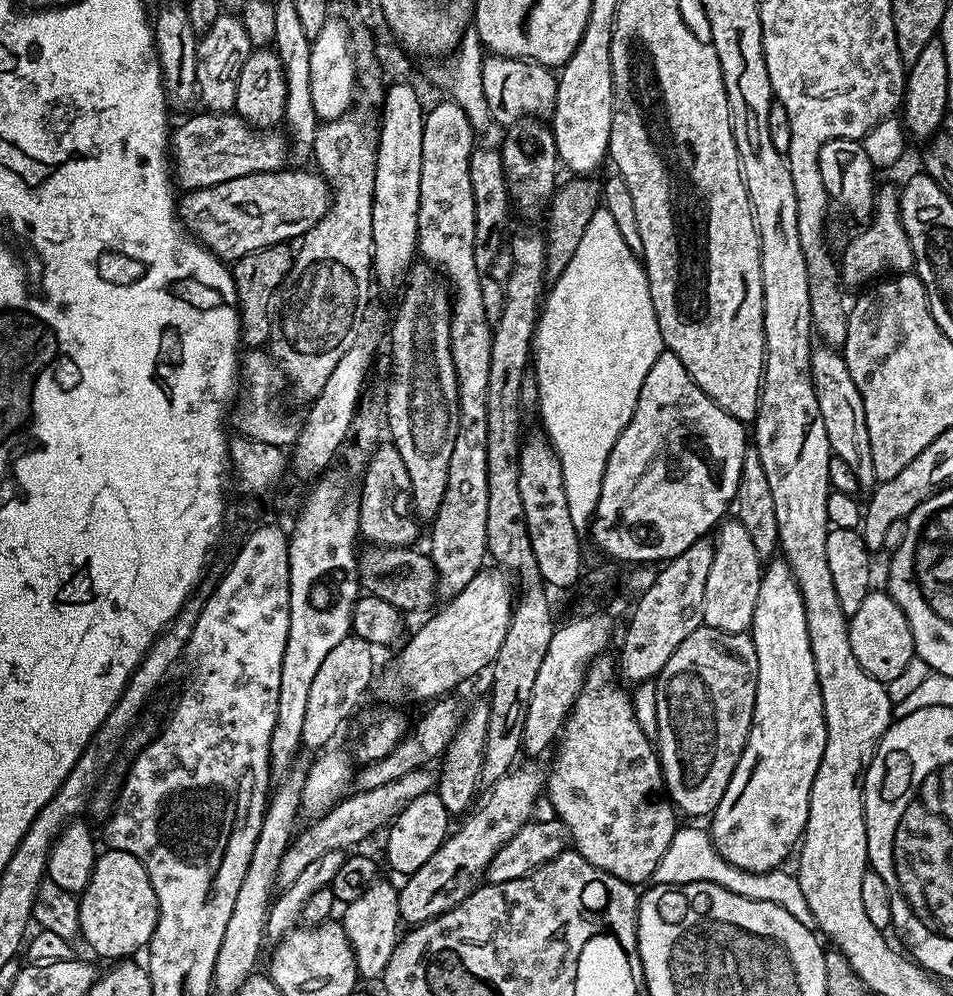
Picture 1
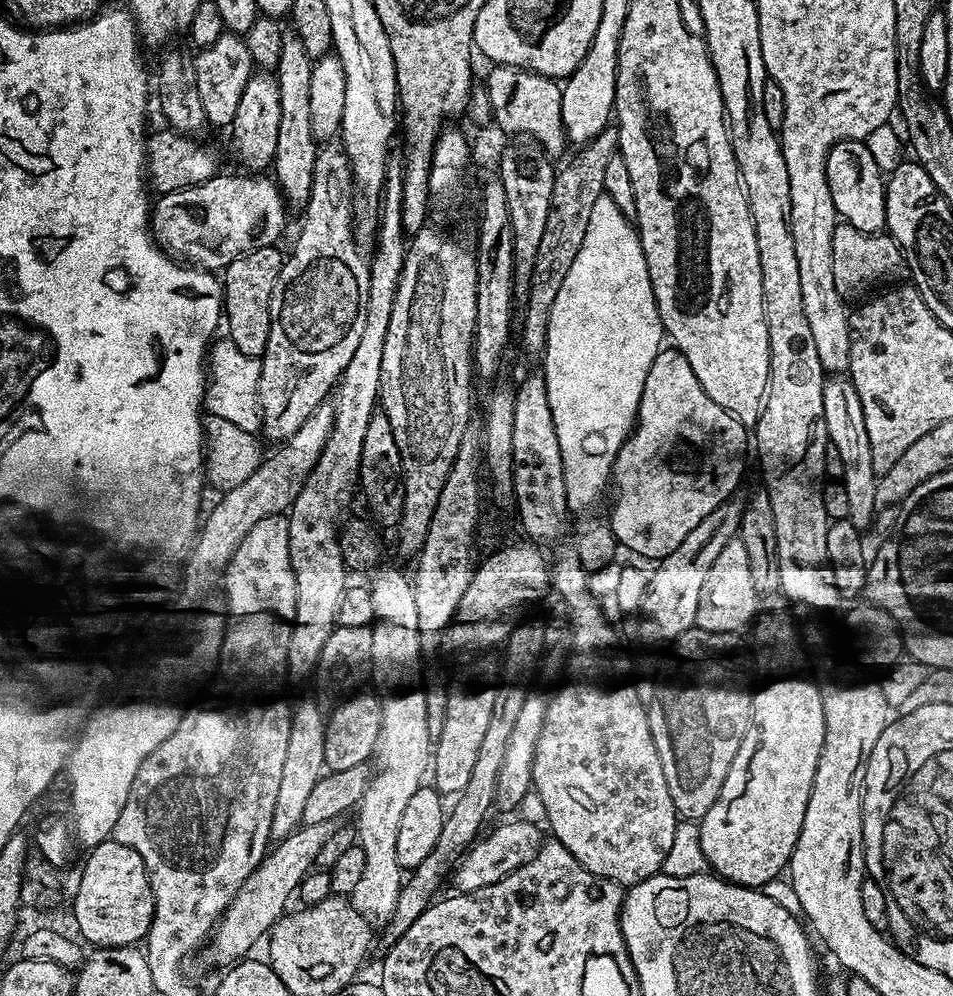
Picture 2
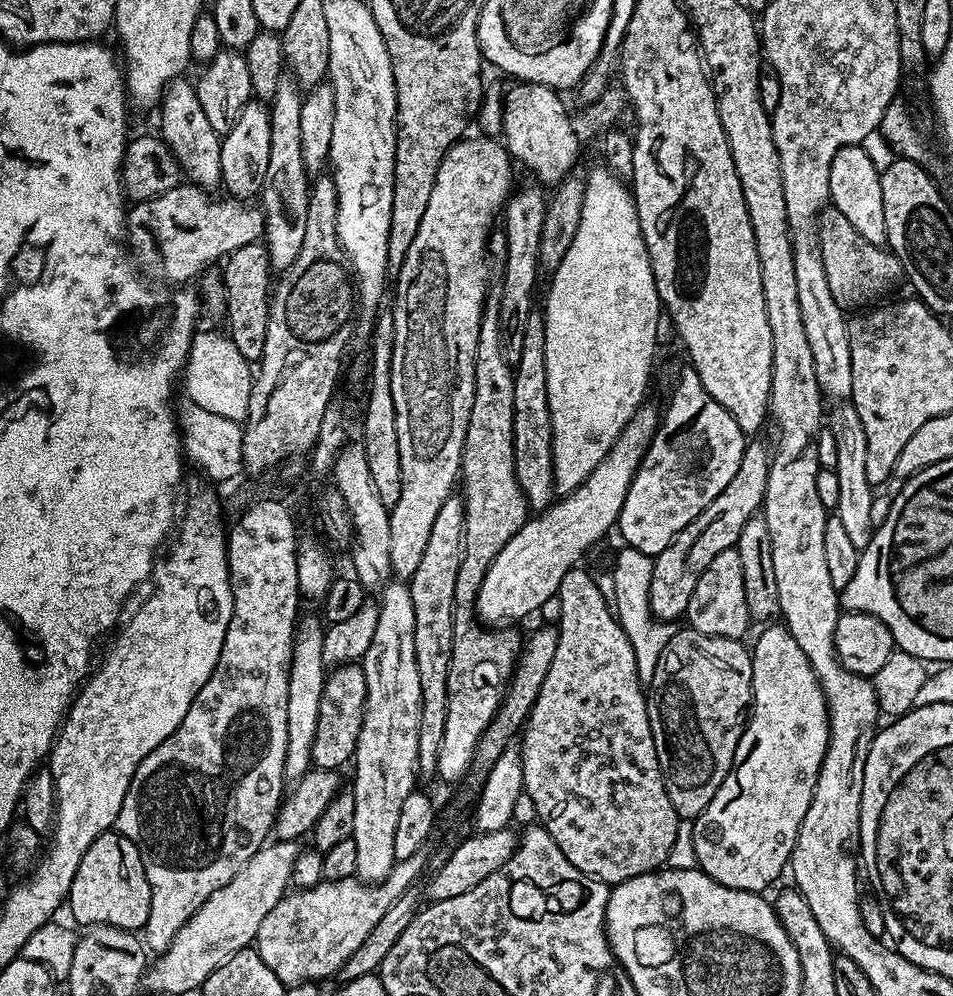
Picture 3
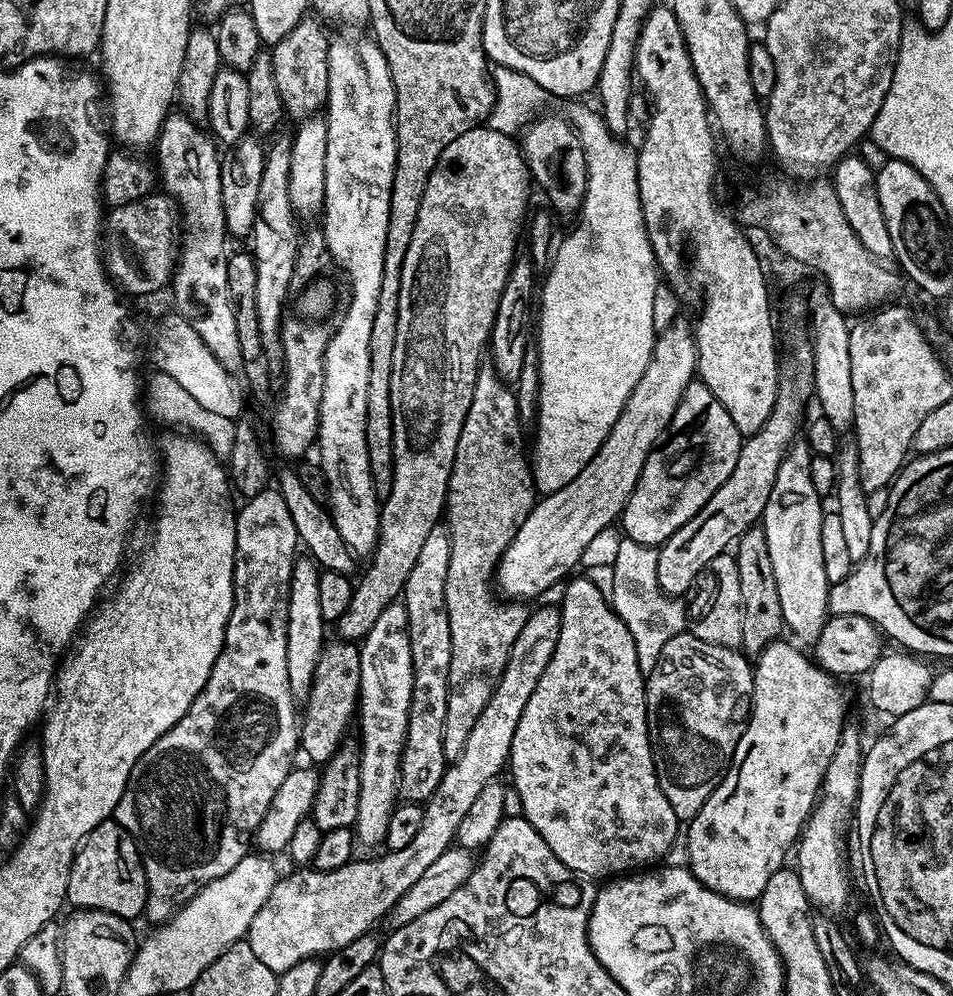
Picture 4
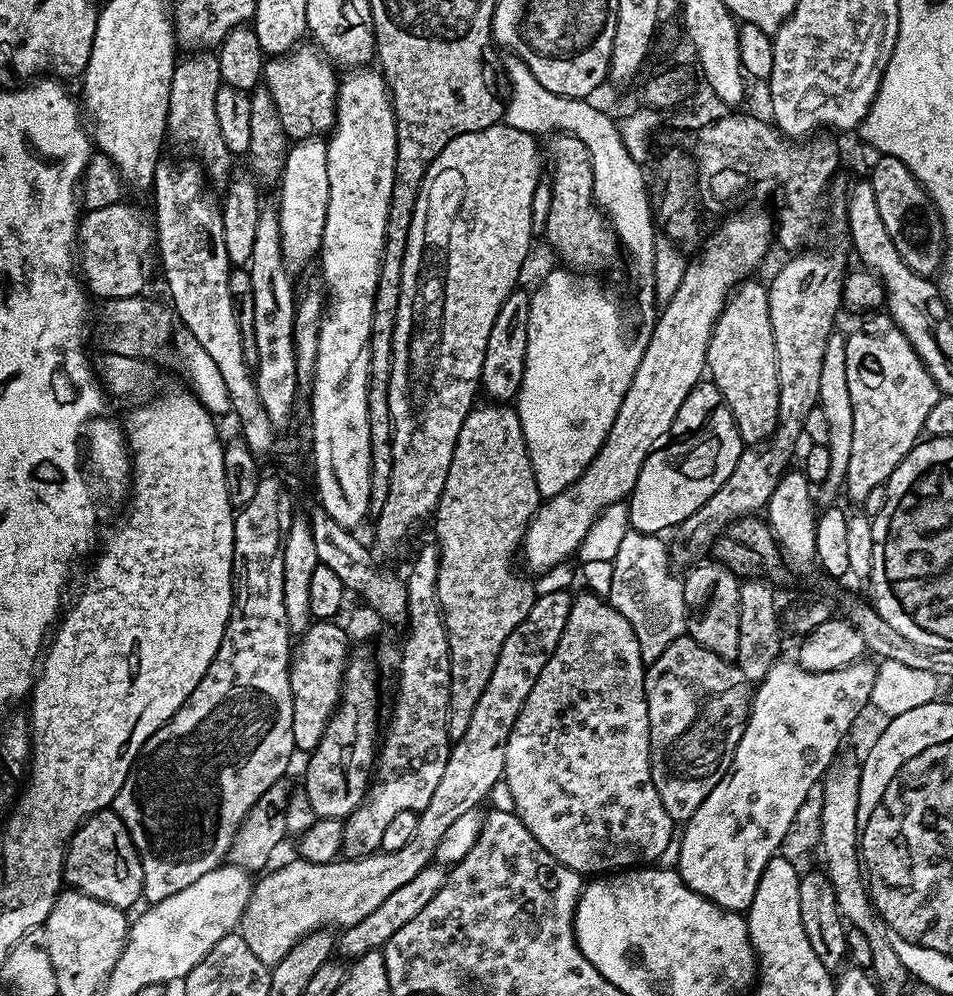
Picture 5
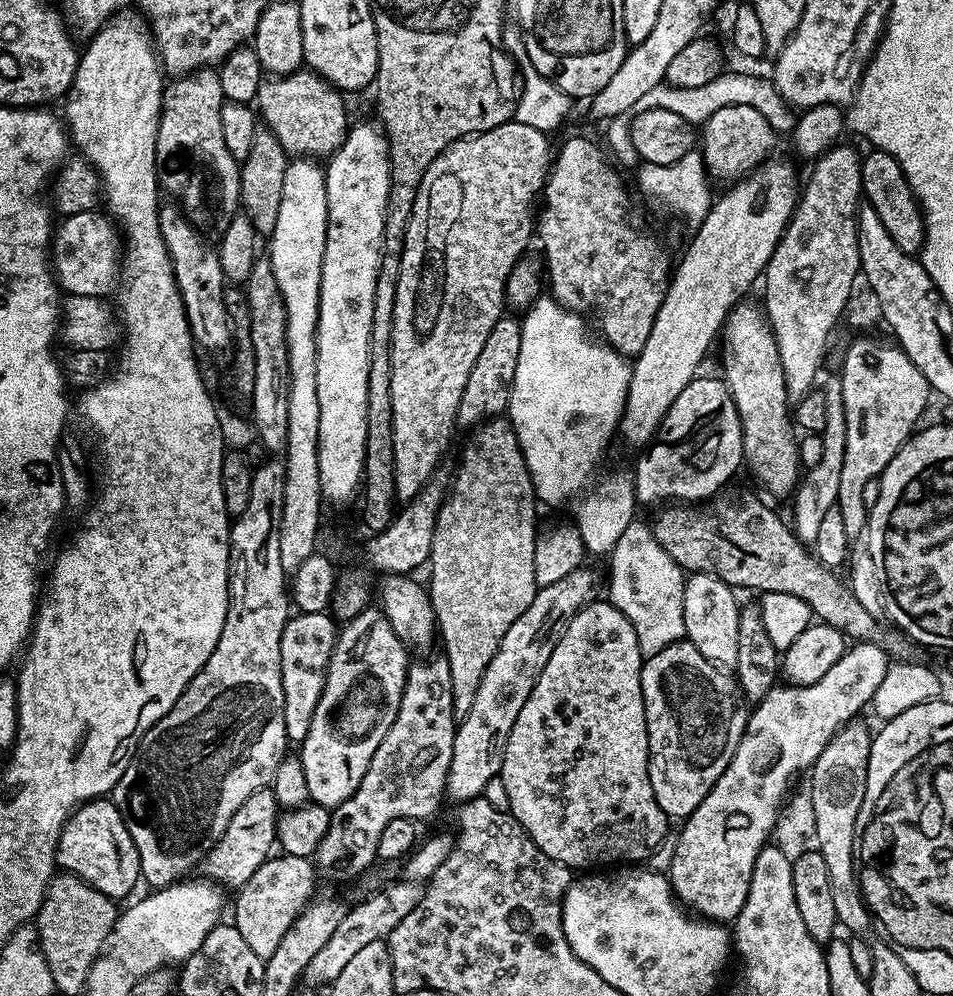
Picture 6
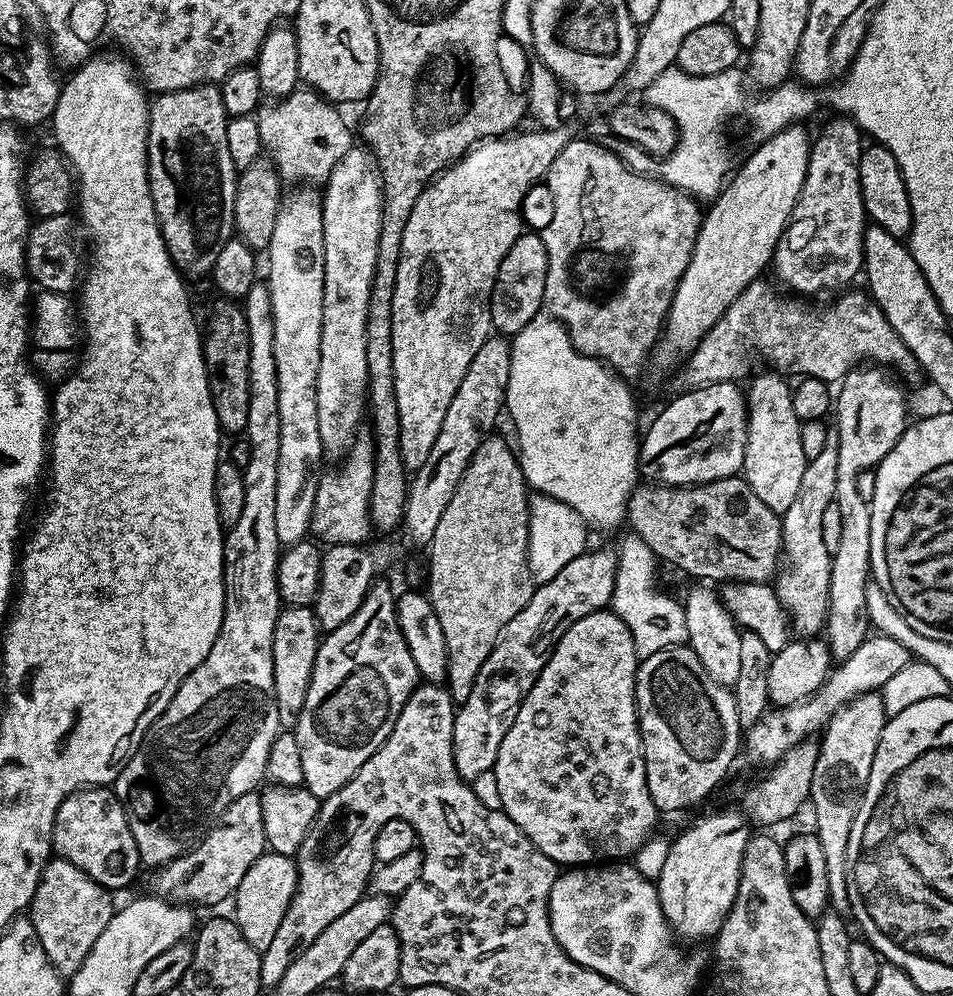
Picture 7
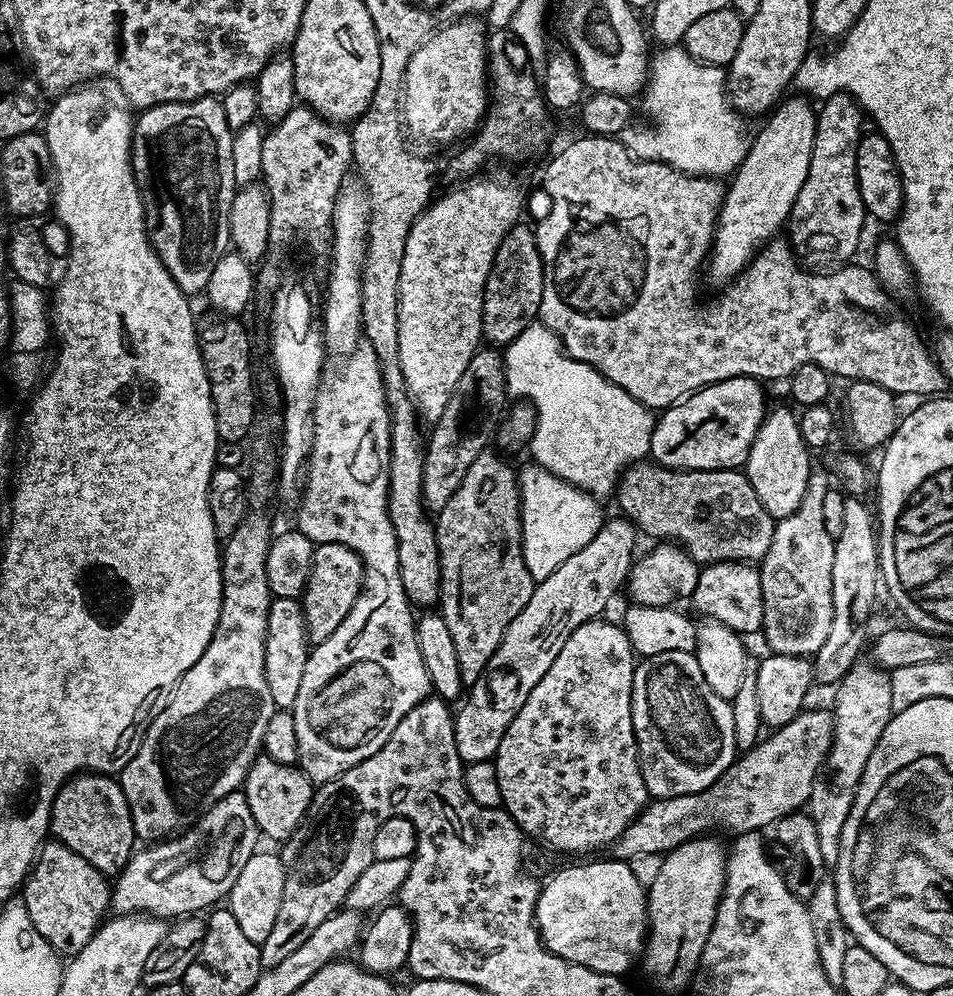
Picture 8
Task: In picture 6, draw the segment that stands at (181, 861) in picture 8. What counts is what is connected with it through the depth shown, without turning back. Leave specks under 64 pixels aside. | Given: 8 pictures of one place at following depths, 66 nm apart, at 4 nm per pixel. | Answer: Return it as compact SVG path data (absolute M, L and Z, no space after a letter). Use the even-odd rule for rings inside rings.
M271 787L254 790L254 794L250 794L250 798L242 802L242 806L238 806L234 818L230 818L226 834L222 834L219 842L204 857L203 875L225 889L239 890L248 881L250 874L254 874L254 870L258 870L258 866L262 866L262 862L266 862L273 855L276 844L276 821L281 815L282 807Z

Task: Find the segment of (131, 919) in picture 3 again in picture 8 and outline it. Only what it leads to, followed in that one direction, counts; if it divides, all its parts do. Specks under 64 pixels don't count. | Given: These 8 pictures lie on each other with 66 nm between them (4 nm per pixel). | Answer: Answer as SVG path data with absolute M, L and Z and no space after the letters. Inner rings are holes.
M98 772L77 774L64 781L52 803L50 832L59 843L74 850L74 854L82 854L90 866L109 878L123 868L134 851L132 843L138 840L119 779Z

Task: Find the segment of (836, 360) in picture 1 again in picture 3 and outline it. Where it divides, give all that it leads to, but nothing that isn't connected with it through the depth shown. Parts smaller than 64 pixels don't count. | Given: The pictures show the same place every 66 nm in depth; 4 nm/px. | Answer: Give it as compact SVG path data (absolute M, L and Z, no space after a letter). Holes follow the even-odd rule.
M840 402L832 407L828 414L828 427L834 434L834 442L837 443L838 462L834 470L838 474L839 488L838 506L835 511L842 519L842 526L845 527L850 542L861 552L870 544L875 532L871 521L874 486L866 477L866 432L856 408L850 402Z

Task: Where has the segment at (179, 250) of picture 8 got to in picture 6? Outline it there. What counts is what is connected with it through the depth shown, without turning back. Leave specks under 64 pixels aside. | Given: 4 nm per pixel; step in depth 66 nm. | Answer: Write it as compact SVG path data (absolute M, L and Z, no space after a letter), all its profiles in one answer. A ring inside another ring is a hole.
M215 67L197 68L195 72L189 72L188 75L173 79L164 85L164 97L162 98L162 110L160 111L160 121L158 122L158 142L156 143L156 174L158 183L165 193L168 192L173 196L175 203L178 205L180 212L187 217L189 223L199 230L207 230L216 232L215 234L223 234L226 226L230 226L230 222L238 214L240 205L240 164L230 154L230 150L226 150L226 141L222 134L222 105L226 102L222 92L222 85L219 81L219 74Z

